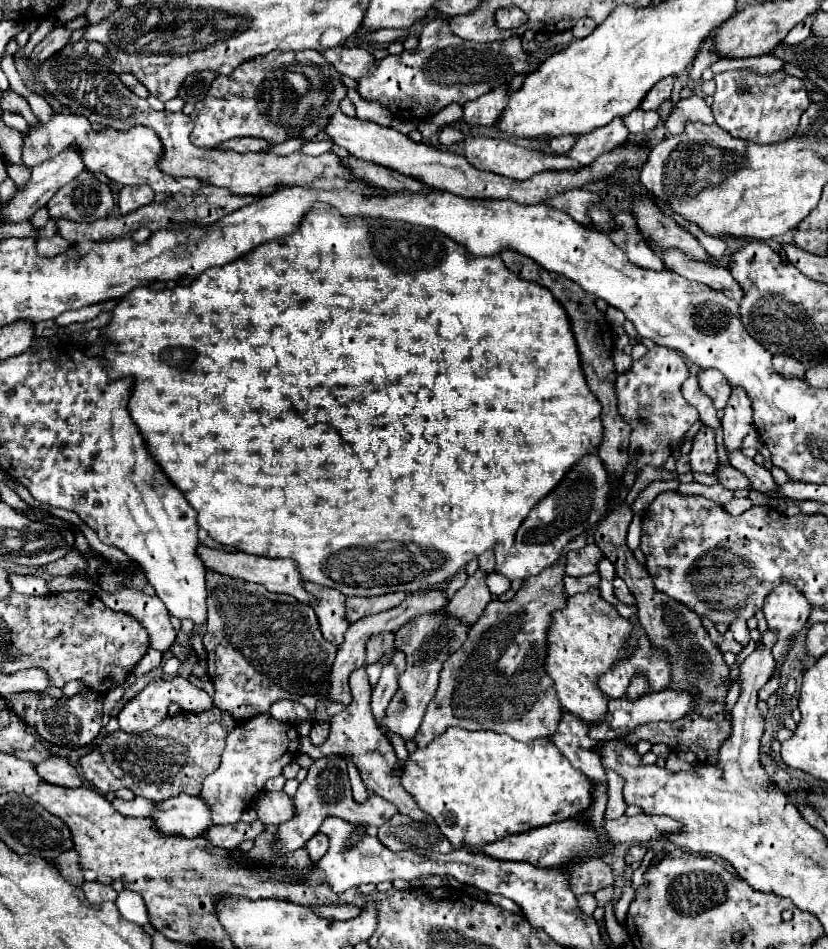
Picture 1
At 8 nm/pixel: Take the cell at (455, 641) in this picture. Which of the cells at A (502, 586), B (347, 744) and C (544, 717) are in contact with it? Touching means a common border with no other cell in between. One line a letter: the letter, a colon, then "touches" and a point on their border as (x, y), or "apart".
A: apart
B: touches (380, 731)
C: touches (437, 681)

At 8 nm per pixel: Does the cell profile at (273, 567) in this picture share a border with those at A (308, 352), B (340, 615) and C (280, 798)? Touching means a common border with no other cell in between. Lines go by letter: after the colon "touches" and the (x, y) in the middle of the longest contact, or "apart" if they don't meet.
A: touches (275, 557)
B: touches (310, 592)
C: apart

